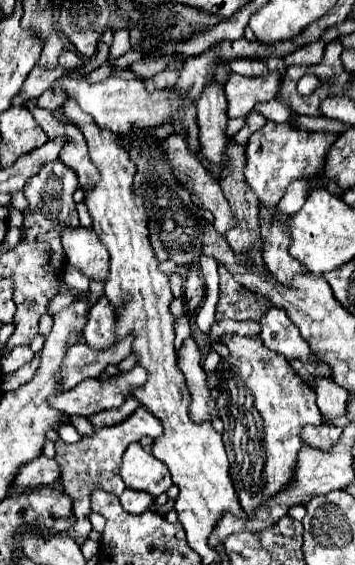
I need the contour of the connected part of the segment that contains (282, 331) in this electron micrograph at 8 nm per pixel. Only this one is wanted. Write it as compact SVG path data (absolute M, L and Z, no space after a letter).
M268 308L264 318L260 318L260 326L260 338L266 348L282 354L286 360L314 360L314 352L310 350L308 342L300 336L300 330L284 314L284 310Z

